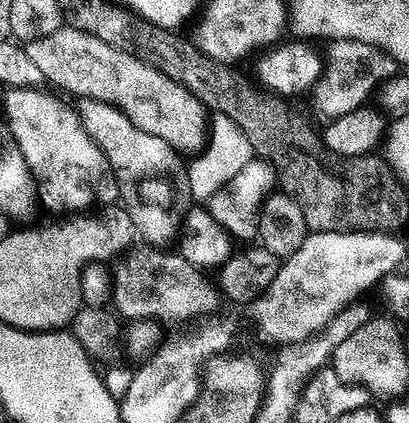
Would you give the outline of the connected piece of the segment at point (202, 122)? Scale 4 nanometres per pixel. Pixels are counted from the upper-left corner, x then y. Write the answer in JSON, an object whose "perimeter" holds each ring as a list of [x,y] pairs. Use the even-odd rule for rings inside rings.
{"perimeter":[[[69,26],[60,27],[40,40],[27,40],[24,47],[28,58],[32,58],[32,66],[40,70],[42,79],[47,85],[55,84],[50,86],[55,89],[63,88],[58,90],[63,93],[71,92],[75,98],[99,100],[120,109],[133,124],[140,126],[140,130],[156,134],[156,138],[164,138],[164,142],[168,142],[168,146],[172,146],[180,154],[187,154],[186,152],[198,154],[207,147],[208,109],[179,80],[168,78],[168,74],[156,70],[151,64],[144,63],[140,58],[116,46],[108,46],[108,42],[100,42],[100,38],[84,30]]]}

